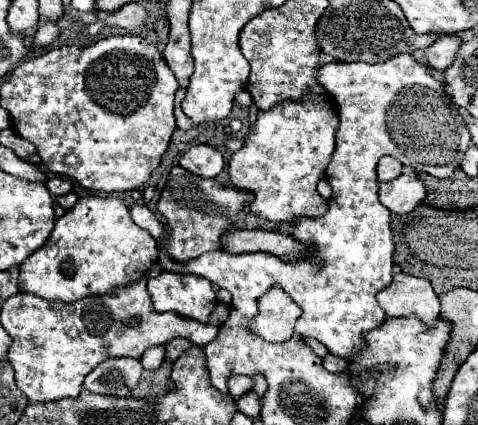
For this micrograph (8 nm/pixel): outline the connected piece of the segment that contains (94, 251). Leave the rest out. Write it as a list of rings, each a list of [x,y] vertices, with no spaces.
[[[84,196],[76,206],[56,220],[52,236],[44,248],[28,256],[20,266],[20,290],[46,300],[74,302],[84,296],[112,292],[124,284],[144,278],[158,260],[156,240],[138,228],[120,198]]]

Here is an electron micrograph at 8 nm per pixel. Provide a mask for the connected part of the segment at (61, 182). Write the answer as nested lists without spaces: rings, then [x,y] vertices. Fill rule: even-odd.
[[[56,176],[56,178],[48,180],[48,182],[46,182],[46,186],[48,186],[48,190],[50,190],[50,194],[52,194],[52,196],[68,194],[68,192],[72,190],[72,182],[70,182],[68,178],[60,178],[60,176]]]

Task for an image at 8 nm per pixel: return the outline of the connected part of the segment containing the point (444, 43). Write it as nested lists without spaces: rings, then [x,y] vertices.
[[[442,36],[440,40],[436,40],[432,46],[426,48],[428,66],[446,70],[456,60],[456,52],[460,50],[460,44],[462,40],[458,36]]]

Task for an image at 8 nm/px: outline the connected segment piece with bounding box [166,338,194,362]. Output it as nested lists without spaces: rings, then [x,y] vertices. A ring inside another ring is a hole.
[[[176,338],[176,340],[172,340],[172,342],[166,344],[166,358],[174,362],[184,350],[188,350],[188,348],[192,348],[192,346],[194,346],[194,344],[192,344],[190,340],[186,340],[186,338]]]

